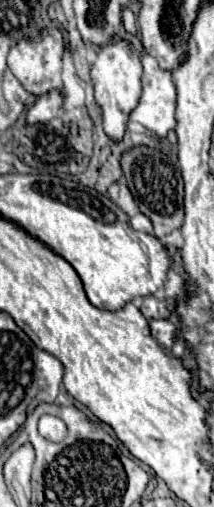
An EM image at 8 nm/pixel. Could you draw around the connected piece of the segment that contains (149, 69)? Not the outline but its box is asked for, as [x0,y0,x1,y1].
[130,54,176,138]

